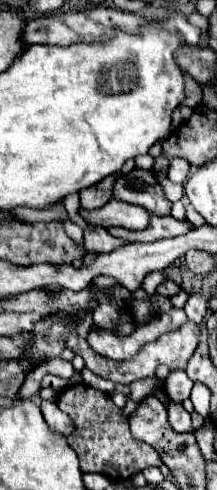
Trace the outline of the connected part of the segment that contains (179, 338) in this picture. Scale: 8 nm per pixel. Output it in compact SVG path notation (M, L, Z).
M186 321L186 323L180 325L178 329L172 329L172 331L162 333L156 341L142 345L142 349L140 349L134 357L130 357L130 359L126 359L126 361L114 361L114 359L108 359L108 357L96 353L96 351L88 345L88 339L86 339L86 337L80 337L80 335L74 335L74 333L72 333L72 335L66 333L64 343L66 343L66 347L68 347L70 351L74 351L74 355L80 355L80 357L84 359L86 367L88 367L92 373L96 373L96 375L100 375L100 377L104 377L104 379L108 379L108 381L112 381L112 383L116 383L116 385L130 385L132 381L154 377L154 371L156 371L158 365L166 365L166 367L172 369L172 371L174 371L174 369L184 369L186 363L188 363L188 359L192 357L194 349L198 347L198 339L200 339L200 325L194 323L194 321Z

